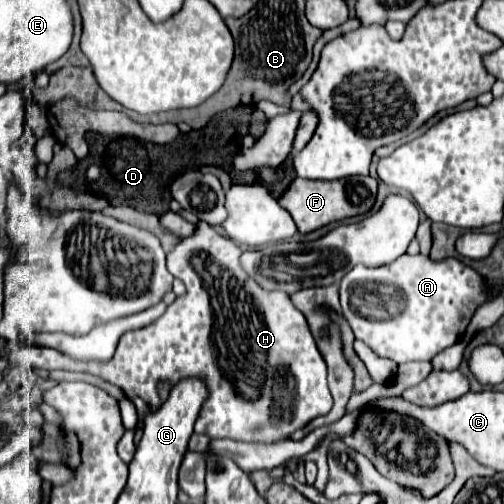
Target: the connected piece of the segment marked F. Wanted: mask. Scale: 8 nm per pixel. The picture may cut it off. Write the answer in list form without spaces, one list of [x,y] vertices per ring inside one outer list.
[[[354,175],[354,177],[342,177],[334,181],[312,181],[312,179],[302,179],[296,177],[288,189],[280,195],[280,205],[290,211],[296,227],[300,233],[310,233],[314,229],[320,229],[322,225],[328,225],[330,221],[340,221],[346,217],[362,215],[372,209],[374,199],[376,199],[376,179],[370,175]]]

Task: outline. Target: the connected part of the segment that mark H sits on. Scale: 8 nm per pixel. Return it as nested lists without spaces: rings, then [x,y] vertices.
[[[198,221],[194,233],[182,237],[166,255],[168,271],[176,279],[184,281],[188,291],[186,295],[176,297],[176,301],[168,305],[160,319],[148,327],[128,331],[126,337],[120,339],[110,361],[74,361],[56,349],[30,347],[30,365],[44,371],[84,371],[122,387],[126,397],[136,405],[140,423],[148,411],[156,411],[162,403],[156,393],[158,381],[168,379],[172,385],[176,385],[184,377],[202,377],[208,385],[210,397],[198,415],[194,429],[196,433],[202,433],[210,439],[226,437],[258,443],[288,439],[296,429],[302,429],[308,421],[332,409],[332,395],[326,385],[326,363],[308,329],[306,317],[292,305],[290,295],[284,291],[264,291],[254,279],[246,277],[246,273],[240,269],[240,253],[242,249],[232,239],[218,235],[206,221]]]

